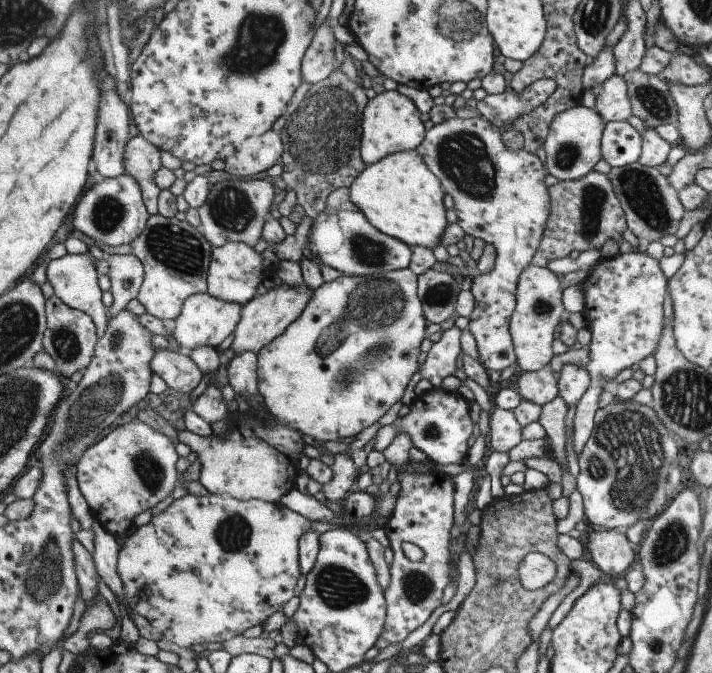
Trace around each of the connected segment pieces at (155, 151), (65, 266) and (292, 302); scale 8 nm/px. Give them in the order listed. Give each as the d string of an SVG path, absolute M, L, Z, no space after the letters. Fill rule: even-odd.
M142 135L131 138L123 154L125 174L139 183L143 201L150 215L158 215L157 200L161 190L154 175L161 167L160 149L148 142Z
M89 250L82 254L68 254L61 259L49 260L47 269L47 281L53 286L53 291L64 304L73 309L81 310L92 318L97 328L97 337L105 333L108 324L107 307L102 303L102 291L98 286L99 274L96 272L92 255Z
M305 283L299 287L280 285L267 290L264 295L258 295L249 300L241 308L241 319L234 329L234 341L231 344L235 353L247 350L258 352L263 346L269 345L282 334L287 326L294 322L310 302L314 290Z

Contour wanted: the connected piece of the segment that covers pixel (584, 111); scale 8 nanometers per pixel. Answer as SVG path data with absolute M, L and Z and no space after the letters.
M582 104L558 113L551 122L545 148L547 171L559 181L573 181L586 176L602 158L601 140L606 126L600 113Z

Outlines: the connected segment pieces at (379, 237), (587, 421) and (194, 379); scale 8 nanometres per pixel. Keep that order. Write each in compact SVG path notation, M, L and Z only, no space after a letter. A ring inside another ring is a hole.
M326 208L322 211L313 220L307 247L323 264L344 272L344 275L355 277L370 277L382 272L408 269L413 253L405 242L374 228L358 208L350 211Z
M641 248L628 254L619 254L612 259L601 259L592 269L588 278L581 284L585 292L585 305L583 315L591 330L591 343L589 344L590 362L585 366L591 376L588 390L582 395L577 404L573 421L573 449L577 456L590 438L593 429L593 418L598 408L598 397L603 391L603 385L614 380L616 375L624 368L638 364L646 356L655 353L661 332L664 326L664 301L668 295L668 279L662 273L658 261L652 258Z
M170 350L155 351L151 369L153 373L163 378L172 390L186 392L186 394L191 393L203 377L190 357Z

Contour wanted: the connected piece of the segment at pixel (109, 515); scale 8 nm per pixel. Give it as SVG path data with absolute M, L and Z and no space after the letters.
M137 419L115 428L102 441L88 447L75 464L80 492L95 520L115 536L120 548L134 516L171 496L178 486L176 461L180 456L175 446L170 438Z

